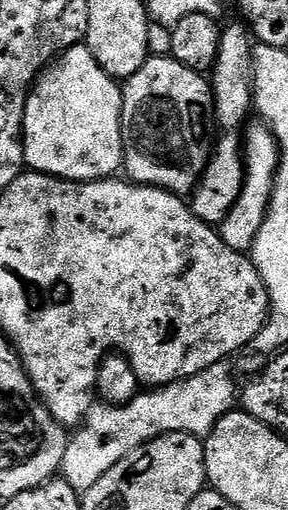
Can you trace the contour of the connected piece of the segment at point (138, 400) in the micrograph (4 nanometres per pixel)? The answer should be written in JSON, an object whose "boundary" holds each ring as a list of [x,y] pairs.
{"boundary":[[[228,361],[216,362],[211,368],[190,378],[170,382],[167,386],[146,389],[144,391],[146,394],[138,392],[130,402],[90,405],[80,426],[68,435],[69,443],[63,452],[60,477],[64,478],[67,484],[71,484],[73,490],[84,492],[91,488],[91,484],[95,484],[95,480],[99,480],[107,471],[115,468],[115,464],[119,464],[123,456],[127,456],[132,450],[139,448],[144,442],[150,442],[153,438],[164,434],[193,434],[196,438],[206,439],[217,419],[234,409],[235,399],[239,394],[239,386],[233,383],[229,365]]]}

